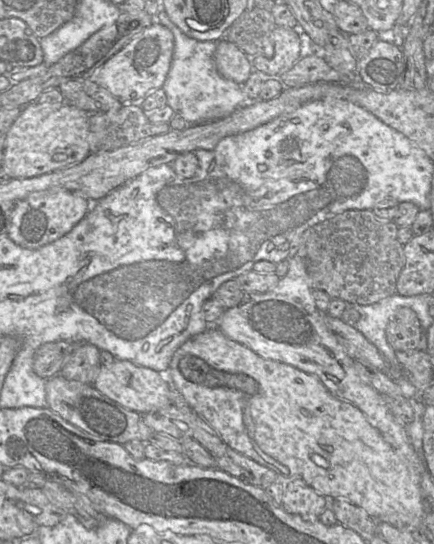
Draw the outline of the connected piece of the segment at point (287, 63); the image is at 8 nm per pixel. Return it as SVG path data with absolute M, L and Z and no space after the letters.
M276 26L271 33L271 39L274 44L273 57L255 56L250 58L252 59L254 70L260 71L270 77L280 77L289 71L301 58L301 42L298 34L293 29L282 26Z

